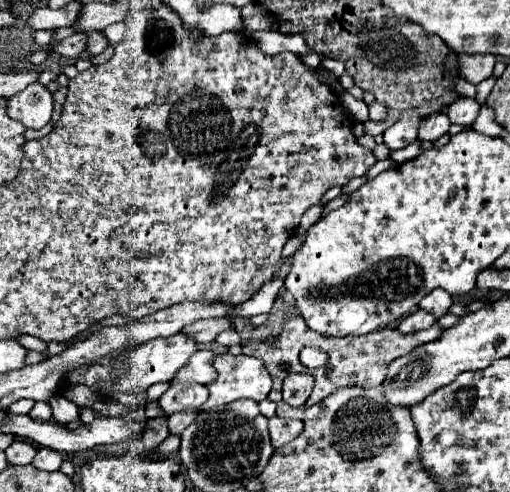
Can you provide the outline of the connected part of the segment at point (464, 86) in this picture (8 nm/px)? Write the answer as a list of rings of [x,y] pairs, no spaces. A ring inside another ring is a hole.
[[[458,79],[458,83],[456,83],[456,93],[460,95],[460,97],[476,97],[476,85],[474,83],[468,83],[466,79]]]

